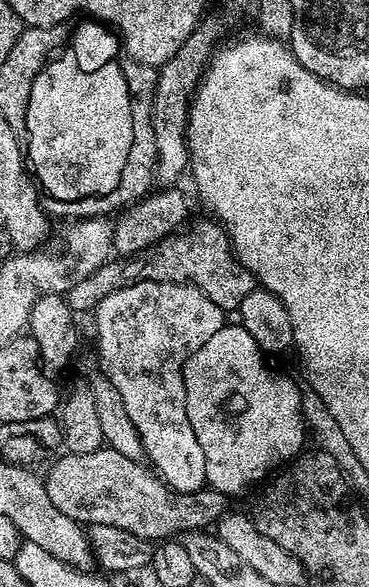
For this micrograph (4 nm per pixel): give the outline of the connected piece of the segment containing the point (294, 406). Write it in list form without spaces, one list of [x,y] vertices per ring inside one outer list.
[[[227,322],[221,330],[217,330],[217,334],[213,334],[213,338],[209,338],[209,342],[205,342],[205,346],[201,346],[201,350],[197,350],[197,354],[189,358],[183,368],[189,422],[193,426],[193,434],[197,434],[197,442],[201,442],[201,450],[205,450],[210,487],[228,498],[253,487],[258,480],[266,481],[276,469],[300,455],[304,447],[305,421],[300,385],[274,372],[267,361],[268,357],[250,336],[249,330],[239,322]]]

